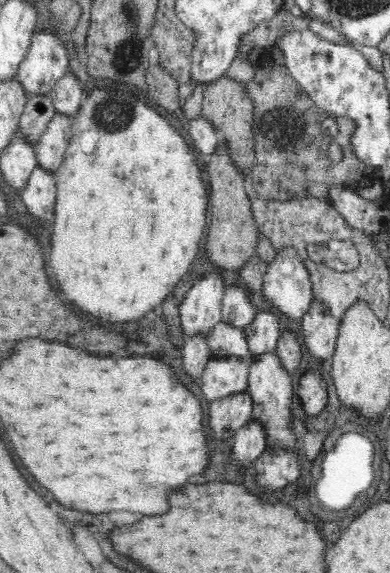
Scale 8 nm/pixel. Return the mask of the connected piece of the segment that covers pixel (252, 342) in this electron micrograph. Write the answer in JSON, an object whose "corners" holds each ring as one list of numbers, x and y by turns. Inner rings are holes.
{"corners":[[272,311,257,313,250,326,245,328,244,337,248,343,248,363,257,356,274,353,281,335,279,318]]}

